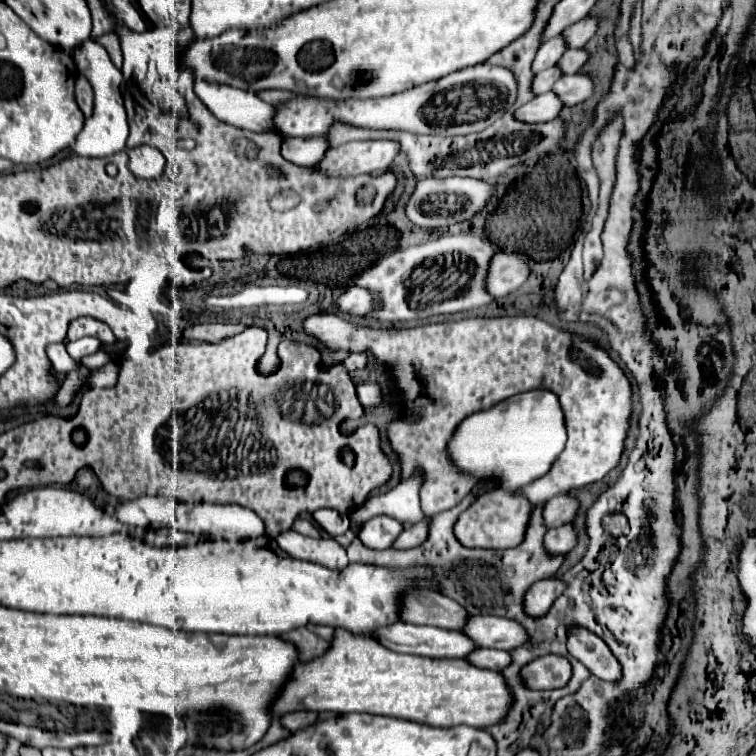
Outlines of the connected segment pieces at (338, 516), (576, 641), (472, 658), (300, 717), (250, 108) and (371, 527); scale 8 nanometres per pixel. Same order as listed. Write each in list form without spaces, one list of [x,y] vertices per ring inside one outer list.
[[[318,509],[312,513],[314,521],[330,535],[330,537],[338,537],[342,533],[346,533],[350,529],[350,521],[346,515],[334,511],[334,509]]]
[[[580,625],[568,627],[566,635],[568,653],[582,661],[590,669],[590,673],[604,681],[620,679],[620,663],[614,659],[612,651],[598,635]]]
[[[476,649],[470,655],[466,655],[466,661],[472,663],[474,667],[502,671],[504,667],[510,665],[510,655],[508,651],[498,651],[498,649]]]
[[[300,711],[300,713],[288,713],[288,715],[284,715],[282,721],[280,721],[280,725],[286,731],[294,733],[294,731],[298,731],[302,727],[308,727],[308,725],[316,723],[316,719],[318,719],[316,713],[312,713],[312,711]]]
[[[196,81],[194,93],[220,121],[254,133],[272,129],[274,105],[260,101],[252,91],[238,91],[234,87],[218,87],[214,83]]]
[[[376,515],[368,523],[364,523],[360,531],[360,541],[370,549],[388,549],[396,541],[396,537],[402,533],[402,523],[388,517],[388,515]]]

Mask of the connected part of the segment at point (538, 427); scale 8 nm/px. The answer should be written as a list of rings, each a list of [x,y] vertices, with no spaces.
[[[538,389],[508,397],[482,413],[468,415],[454,429],[446,451],[464,475],[476,475],[480,481],[494,481],[500,489],[512,491],[546,475],[566,441],[564,413],[558,397],[546,389]]]

